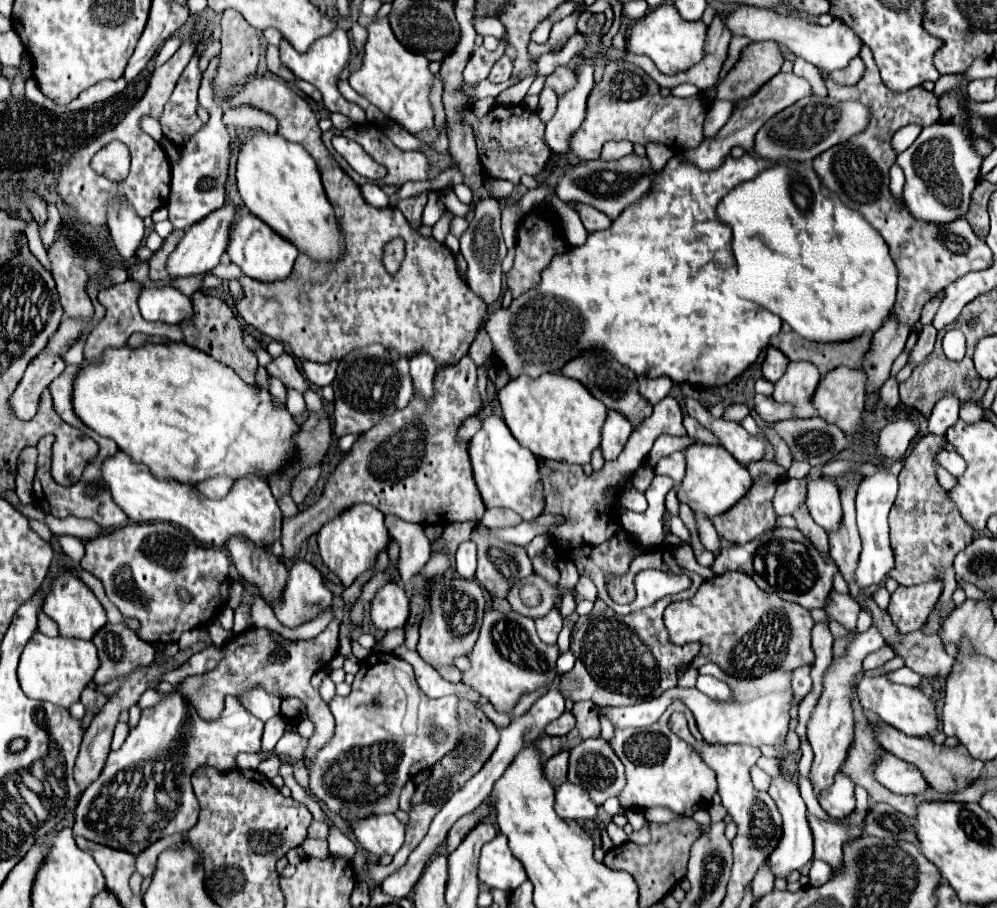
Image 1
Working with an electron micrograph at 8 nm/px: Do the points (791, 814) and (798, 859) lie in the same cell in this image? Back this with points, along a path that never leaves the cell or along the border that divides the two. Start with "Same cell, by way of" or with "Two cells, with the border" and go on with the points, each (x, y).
Same cell, by way of (794, 855)

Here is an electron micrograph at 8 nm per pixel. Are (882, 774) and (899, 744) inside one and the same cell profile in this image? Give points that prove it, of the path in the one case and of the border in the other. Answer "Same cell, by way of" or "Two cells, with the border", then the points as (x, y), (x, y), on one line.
Two cells, with the border (882, 750), (890, 752), (890, 754), (894, 754), (894, 756), (916, 766), (931, 787)

